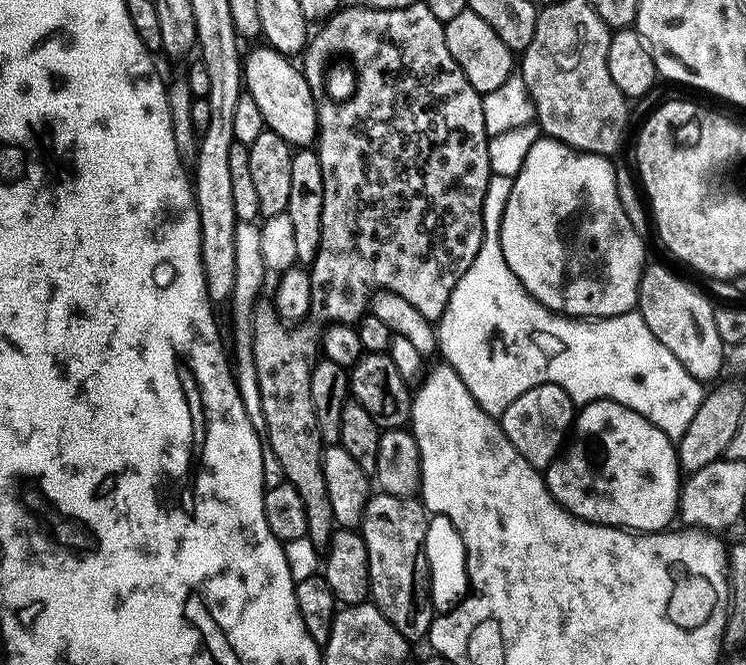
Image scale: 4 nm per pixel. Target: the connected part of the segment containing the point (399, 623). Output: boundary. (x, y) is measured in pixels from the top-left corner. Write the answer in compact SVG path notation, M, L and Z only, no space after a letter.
M377 491L369 495L364 507L362 535L368 551L370 600L409 642L423 641L434 619L429 565L424 554L428 522L424 505L416 498Z

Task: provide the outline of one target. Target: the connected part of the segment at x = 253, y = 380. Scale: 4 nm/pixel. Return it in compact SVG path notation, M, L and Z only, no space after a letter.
M237 220L234 230L234 290L232 291L231 307L236 307L236 332L240 335L240 357L234 360L234 377L236 389L240 392L242 406L246 406L246 414L254 426L254 430L261 434L266 430L266 418L262 414L262 398L258 390L258 378L256 367L252 357L252 305L256 302L260 293L260 287L264 284L266 269L262 262L262 238L260 237L260 224L250 220Z

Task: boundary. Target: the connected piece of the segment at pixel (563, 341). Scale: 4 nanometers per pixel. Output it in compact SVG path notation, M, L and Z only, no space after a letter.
M482 238L482 246L478 250L470 270L466 270L466 274L462 274L462 278L452 291L451 302L440 315L438 327L436 328L436 339L438 341L439 355L442 354L448 359L445 360L447 367L453 368L459 374L462 382L470 390L470 394L478 402L478 406L482 406L482 410L486 410L497 418L504 413L506 406L510 406L510 402L514 402L514 398L526 394L526 390L543 384L557 384L562 386L562 390L566 390L566 394L570 394L570 398L577 405L590 404L593 400L613 400L638 414L642 414L651 424L658 426L658 430L666 433L667 436L678 438L686 430L686 426L690 426L690 418L694 418L694 414L698 414L698 406L704 401L706 395L705 389L700 389L703 388L701 381L695 380L684 369L682 362L678 362L678 358L674 358L674 354L670 354L670 350L666 350L666 346L662 346L662 342L658 342L658 338L654 338L650 326L646 326L646 322L640 316L639 311L633 310L631 312L623 312L620 316L605 316L603 318L569 318L563 314L552 312L536 301L524 289L522 282L514 274L514 270L510 270L506 258L502 254L502 246L496 248L496 252L488 252L488 240L484 238Z

